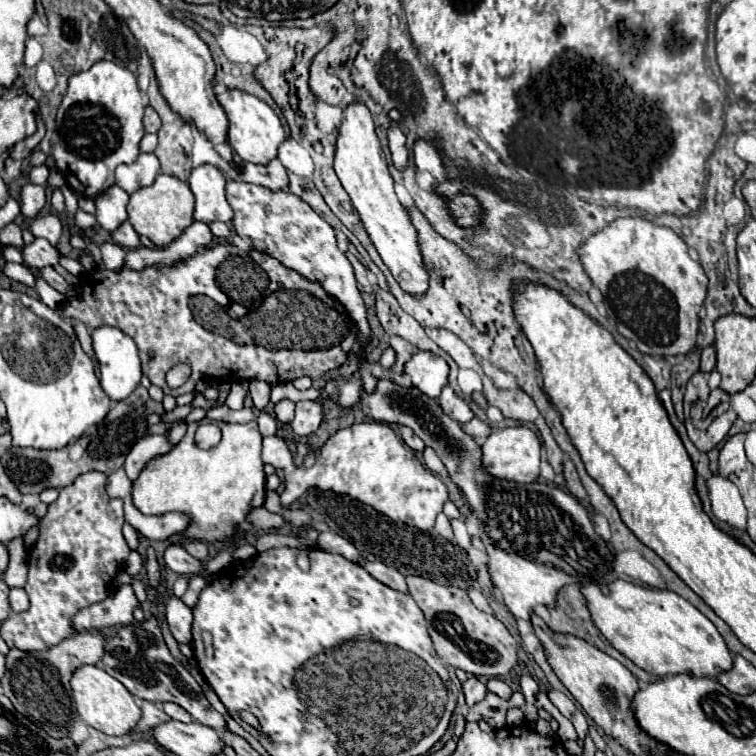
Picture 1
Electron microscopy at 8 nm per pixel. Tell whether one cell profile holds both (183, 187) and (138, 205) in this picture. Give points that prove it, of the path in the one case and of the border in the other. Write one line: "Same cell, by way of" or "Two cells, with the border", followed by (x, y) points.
Same cell, by way of (184, 195)

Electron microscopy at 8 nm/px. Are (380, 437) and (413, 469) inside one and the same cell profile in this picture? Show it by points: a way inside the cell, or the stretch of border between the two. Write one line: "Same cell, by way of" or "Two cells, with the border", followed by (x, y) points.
Same cell, by way of (384, 465)

